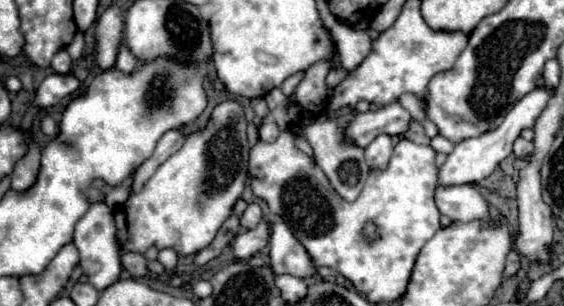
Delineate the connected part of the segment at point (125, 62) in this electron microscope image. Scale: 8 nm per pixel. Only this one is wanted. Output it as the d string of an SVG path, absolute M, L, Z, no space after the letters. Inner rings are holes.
M123 46L119 50L119 56L117 56L117 64L115 64L117 70L121 70L123 74L133 74L135 68L137 68L137 60L133 60L133 54Z

